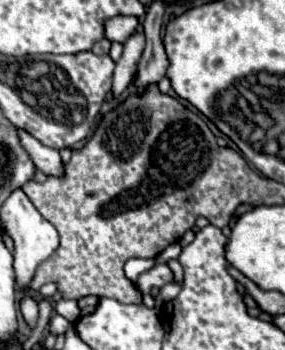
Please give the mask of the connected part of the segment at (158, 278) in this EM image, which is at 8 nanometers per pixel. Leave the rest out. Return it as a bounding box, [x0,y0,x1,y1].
[136,264,174,308]

